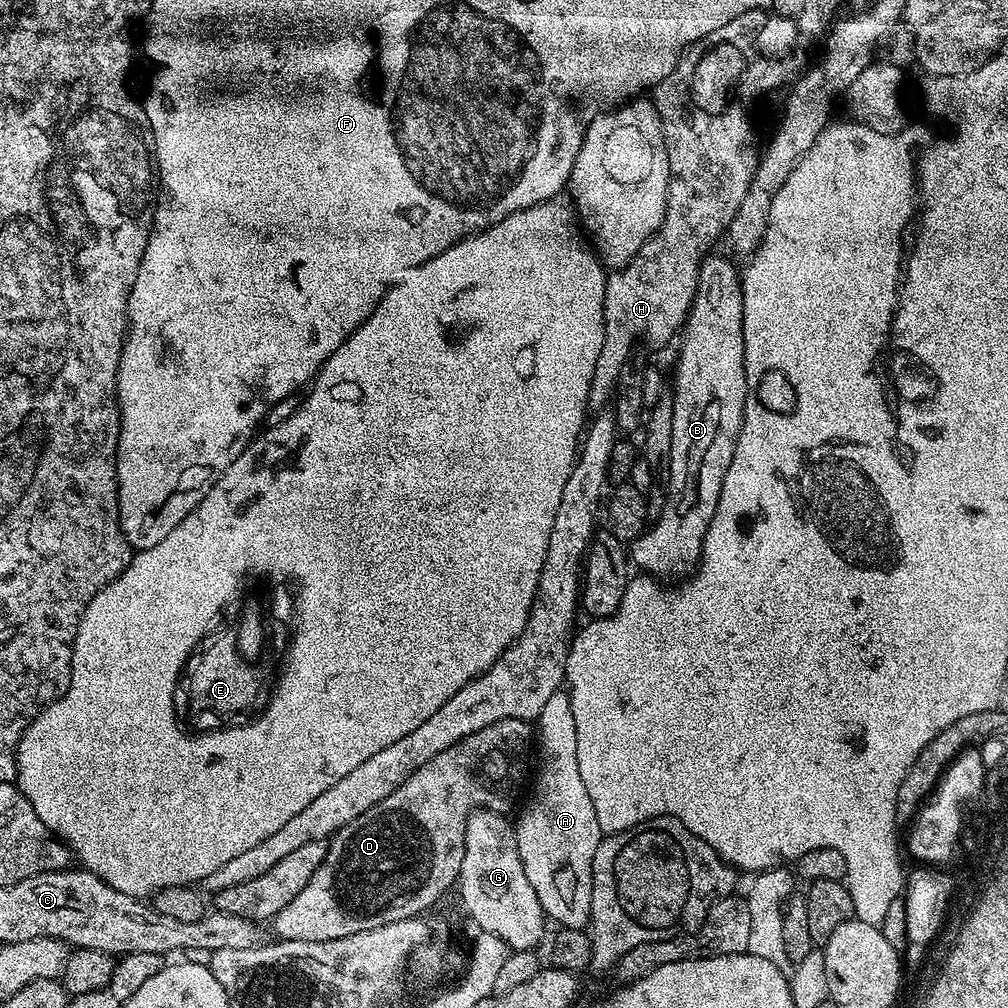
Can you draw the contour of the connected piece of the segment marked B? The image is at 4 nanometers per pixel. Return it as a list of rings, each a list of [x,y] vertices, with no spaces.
[[[705,255],[700,262],[700,277],[696,283],[696,293],[692,299],[692,308],[688,311],[687,319],[684,322],[682,331],[678,336],[680,344],[680,357],[676,360],[676,377],[670,380],[670,389],[673,393],[673,438],[671,439],[669,468],[666,477],[666,491],[664,508],[657,520],[651,521],[650,527],[641,532],[630,544],[630,560],[637,564],[641,573],[653,578],[664,578],[660,576],[680,576],[684,578],[695,569],[700,563],[700,551],[706,538],[706,530],[714,518],[714,510],[718,510],[718,498],[722,494],[722,482],[726,478],[726,470],[730,470],[730,462],[734,458],[734,446],[738,442],[740,427],[744,421],[744,409],[749,403],[748,387],[748,368],[744,362],[744,289],[742,287],[742,276],[730,261],[724,256]]]

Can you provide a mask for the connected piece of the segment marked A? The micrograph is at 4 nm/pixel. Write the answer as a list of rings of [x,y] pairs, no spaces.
[[[564,690],[550,694],[546,706],[542,706],[542,714],[538,714],[534,722],[534,740],[538,748],[540,744],[540,777],[532,788],[532,797],[529,798],[520,821],[517,819],[514,824],[518,854],[522,858],[526,878],[530,878],[530,886],[534,886],[534,894],[538,894],[538,902],[542,902],[545,917],[549,921],[557,920],[560,928],[584,928],[589,923],[592,859],[594,850],[598,850],[602,839],[598,814],[594,814],[594,804],[590,802],[586,782],[582,782],[582,774],[578,774],[577,738],[578,730],[574,730],[571,695]]]

